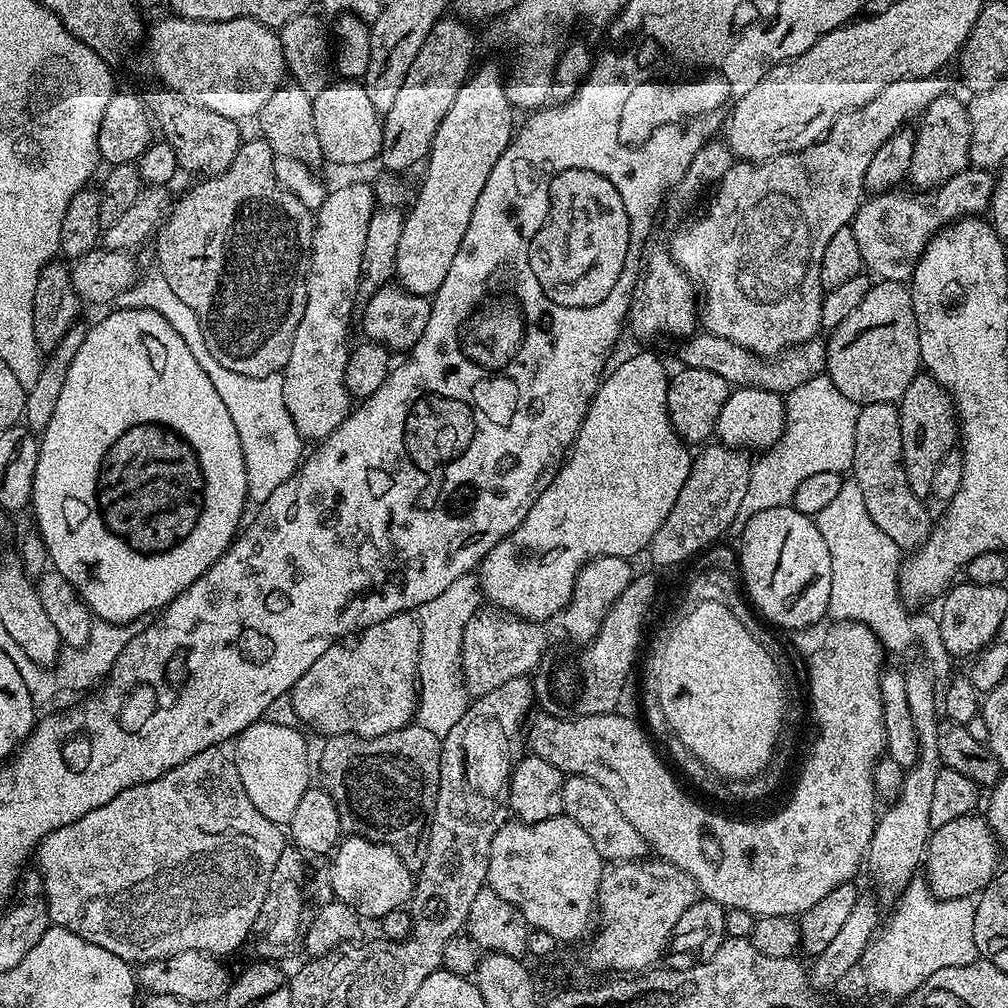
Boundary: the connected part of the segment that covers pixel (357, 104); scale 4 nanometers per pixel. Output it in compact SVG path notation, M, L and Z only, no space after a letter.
M333 81L313 95L312 102L316 135L327 165L358 166L379 155L383 144L383 123L359 81Z

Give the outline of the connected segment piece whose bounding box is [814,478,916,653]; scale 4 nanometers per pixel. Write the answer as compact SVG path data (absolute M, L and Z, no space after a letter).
M845 479L842 490L838 490L836 497L814 519L826 542L826 550L830 550L828 616L836 622L853 620L870 626L889 653L906 651L915 642L916 632L908 621L909 609L900 598L902 549L893 542L890 534L884 533L875 524L874 518L870 518L870 510L866 510L866 502L862 498L862 486L858 486L855 479Z

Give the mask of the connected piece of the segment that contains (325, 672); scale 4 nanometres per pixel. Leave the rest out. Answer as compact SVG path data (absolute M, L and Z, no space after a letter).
M407 611L399 612L396 616L386 618L382 622L378 622L374 626L363 629L359 633L357 644L348 644L352 642L337 642L332 645L330 650L326 650L326 654L322 654L322 658L318 658L318 662L314 662L314 666L310 666L310 670L306 670L306 674L302 674L302 678L298 678L298 682L292 688L290 699L293 710L296 712L297 721L302 725L309 724L316 732L324 732L325 737L329 736L381 736L382 734L390 734L394 730L403 728L406 724L413 723L414 713L417 705L417 672L416 665L420 646L420 628L415 615L409 614Z

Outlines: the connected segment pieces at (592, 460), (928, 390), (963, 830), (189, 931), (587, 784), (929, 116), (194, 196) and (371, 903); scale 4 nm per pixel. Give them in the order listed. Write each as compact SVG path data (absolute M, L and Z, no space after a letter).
M636 352L629 360L622 361L611 372L612 369L601 379L592 403L588 405L588 412L580 422L580 430L576 433L571 449L556 475L541 487L540 497L534 502L534 506L526 514L522 523L512 531L512 535L495 544L478 565L478 579L483 599L497 609L507 610L514 617L533 622L545 622L544 620L550 619L551 616L559 617L568 605L568 599L572 596L572 587L576 581L576 575L580 572L580 567L587 564L589 560L593 560L595 556L633 558L632 556L638 555L643 548L645 551L651 545L654 534L658 534L658 526L662 526L662 522L666 522L670 510L674 510L674 502L678 502L678 494L682 490L682 486L686 486L686 478L692 469L694 456L693 453L688 453L691 452L689 445L680 439L680 435L674 431L668 417L670 372L664 369L663 362L652 352Z
M927 374L915 376L900 397L898 407L906 482L910 482L910 490L914 490L916 496L931 497L934 470L938 470L938 466L958 444L955 407L947 390L933 376Z
M978 814L958 817L933 829L924 859L924 878L928 888L940 900L969 899L977 895L998 870L998 850L996 836L987 820Z
M220 746L207 748L194 754L189 760L166 770L150 782L142 782L122 790L110 802L90 810L90 814L78 818L78 822L70 822L70 826L54 830L40 843L38 857L40 856L40 872L44 875L43 899L48 906L49 921L55 927L70 930L94 942L94 946L102 946L102 950L118 954L118 958L127 960L133 966L149 964L151 960L167 960L169 956L177 956L179 952L203 952L224 958L227 952L234 951L244 939L249 939L266 898L275 863L286 847L286 836L285 833L284 836L280 833L283 832L281 825L270 822L270 818L254 810L254 802L250 802L242 786L235 759L229 753L227 756L224 750Z
M568 776L562 786L563 815L569 816L582 830L586 830L590 842L594 842L594 850L598 850L600 859L605 862L619 862L622 860L642 860L649 855L648 843L622 818L622 810L614 806L614 798L598 786L588 776Z
M945 94L934 98L928 109L919 117L920 128L915 129L913 160L910 162L907 179L913 180L920 190L932 190L942 185L954 174L969 167L970 118L968 105L956 96Z
M255 138L249 144L248 141L241 143L238 154L234 154L234 162L224 172L201 180L204 181L194 185L192 192L186 193L181 200L179 197L178 203L162 225L162 236L164 232L164 268L162 268L162 274L166 278L170 290L174 290L174 294L178 294L178 298L182 298L182 302L186 302L186 306L190 306L190 310L194 310L194 314L204 326L204 337L208 339L208 349L213 352L214 358L226 370L232 370L236 375L248 376L254 380L266 378L267 375L283 373L290 358L290 350L294 342L294 334L298 330L298 322L302 322L302 314L306 310L308 291L306 290L306 268L302 261L306 256L305 249L309 247L312 238L313 209L302 206L302 202L298 202L298 198L294 198L294 194L287 192L274 178L274 156L266 141L261 138Z
M353 836L341 839L331 853L332 859L332 893L335 899L351 906L361 918L379 918L395 908L404 908L411 901L414 887L414 872L408 869L403 855L389 844L366 842L363 838Z

